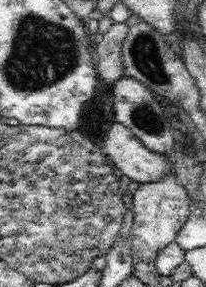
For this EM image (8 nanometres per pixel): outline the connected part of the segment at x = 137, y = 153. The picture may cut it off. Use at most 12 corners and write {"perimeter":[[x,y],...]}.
{"perimeter":[[116,121],[102,150],[140,185],[174,172],[169,157],[147,149]]}

